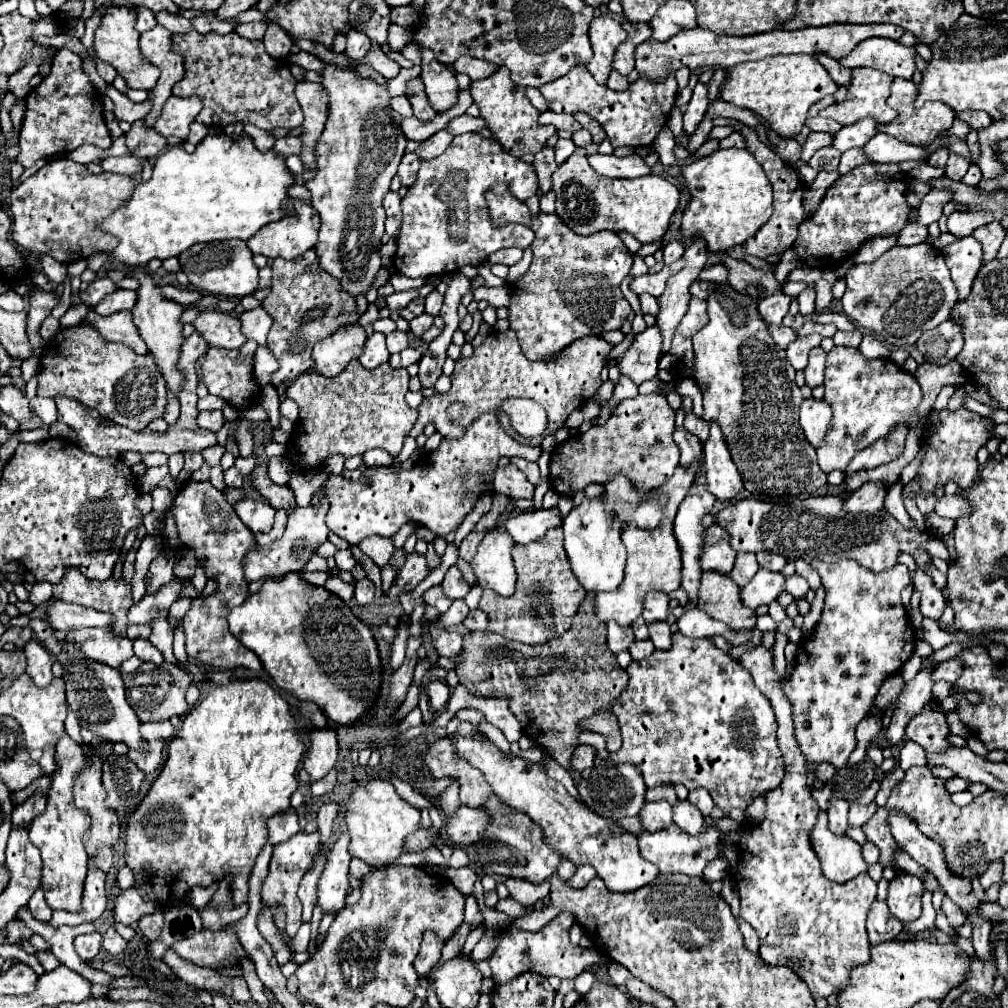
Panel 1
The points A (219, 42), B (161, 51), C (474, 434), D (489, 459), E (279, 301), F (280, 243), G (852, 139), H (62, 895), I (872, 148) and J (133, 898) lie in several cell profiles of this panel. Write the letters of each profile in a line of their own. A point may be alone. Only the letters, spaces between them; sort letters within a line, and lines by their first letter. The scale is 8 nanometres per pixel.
A
B
C D
E
F
G
H
I
J

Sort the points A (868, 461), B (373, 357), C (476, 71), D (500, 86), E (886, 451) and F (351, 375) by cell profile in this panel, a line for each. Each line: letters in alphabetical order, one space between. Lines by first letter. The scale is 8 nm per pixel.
A E
B
C
D
F

